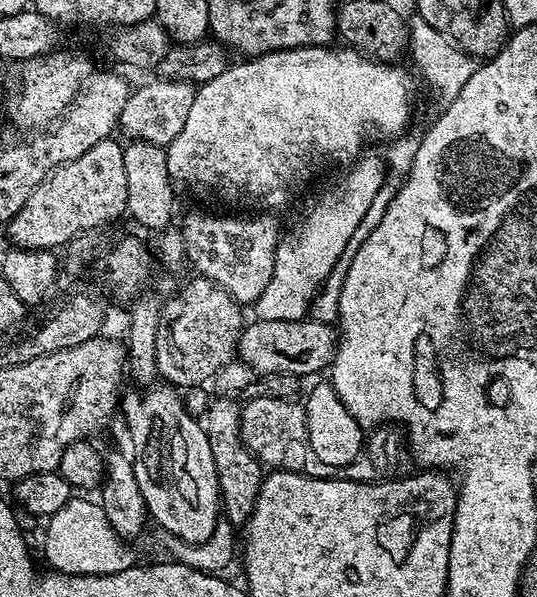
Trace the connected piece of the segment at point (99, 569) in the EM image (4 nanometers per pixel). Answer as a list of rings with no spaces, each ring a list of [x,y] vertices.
[[[95,499],[69,500],[66,506],[62,506],[62,510],[58,510],[58,514],[47,517],[46,524],[48,524],[48,548],[56,552],[55,571],[65,572],[67,576],[113,576],[115,572],[133,567],[132,552],[128,549],[131,547],[118,534],[114,534],[114,526],[106,522],[106,514]]]

